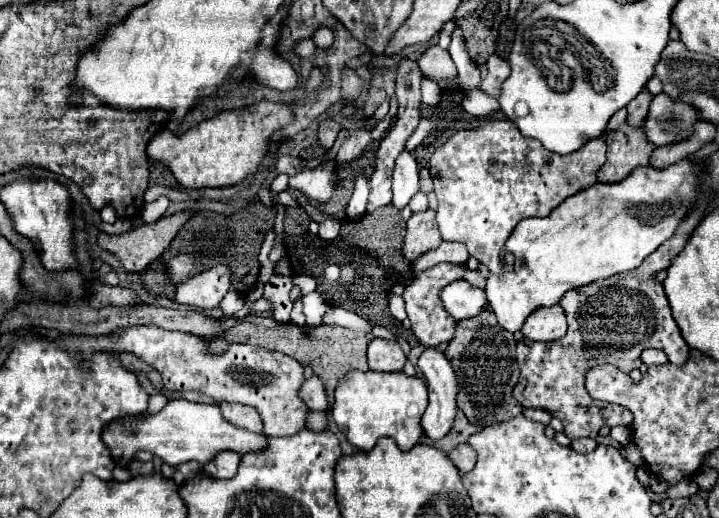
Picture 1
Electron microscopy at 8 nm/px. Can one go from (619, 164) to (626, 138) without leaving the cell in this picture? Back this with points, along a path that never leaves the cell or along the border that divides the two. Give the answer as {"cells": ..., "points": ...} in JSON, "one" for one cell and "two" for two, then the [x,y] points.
{"cells":"one","points":[[623,150]]}

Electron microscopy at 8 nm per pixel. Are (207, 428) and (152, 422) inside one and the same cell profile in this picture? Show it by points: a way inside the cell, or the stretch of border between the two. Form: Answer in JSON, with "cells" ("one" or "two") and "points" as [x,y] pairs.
{"cells":"one","points":[[186,433]]}

